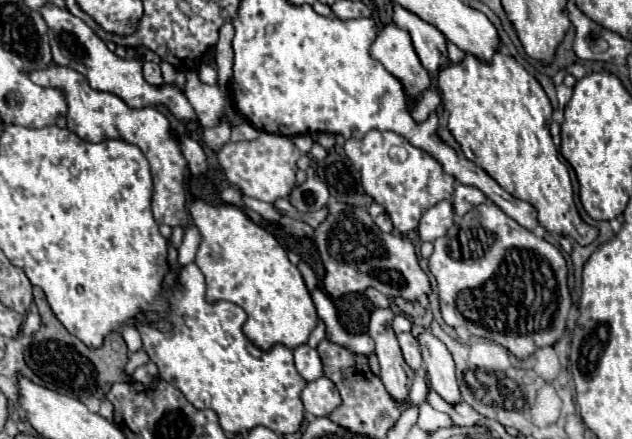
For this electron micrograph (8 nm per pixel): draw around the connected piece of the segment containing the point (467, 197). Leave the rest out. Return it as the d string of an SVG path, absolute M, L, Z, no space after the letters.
M456 185L454 195L452 195L452 207L456 217L466 215L466 211L474 209L476 205L482 205L486 201L486 195L470 185Z

